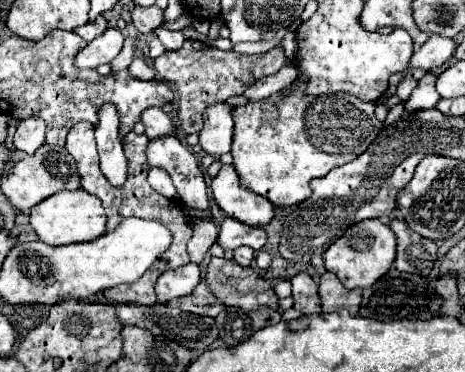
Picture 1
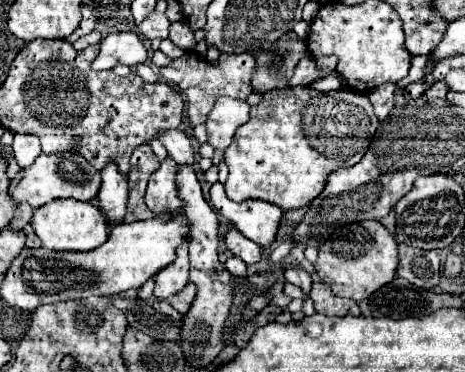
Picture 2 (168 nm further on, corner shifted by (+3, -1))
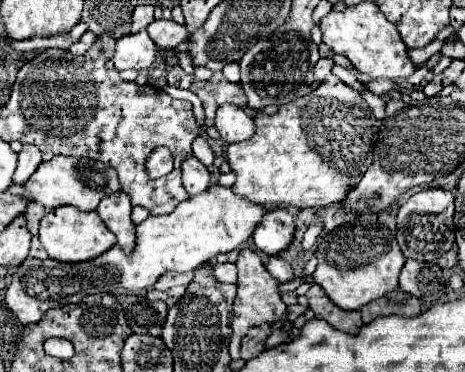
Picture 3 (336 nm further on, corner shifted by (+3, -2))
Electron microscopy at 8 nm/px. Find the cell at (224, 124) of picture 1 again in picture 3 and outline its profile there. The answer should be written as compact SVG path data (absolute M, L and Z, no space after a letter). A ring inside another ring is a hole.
M223 104L217 110L215 128L219 130L223 142L243 142L249 140L255 134L255 124L249 114L245 114L243 108L237 108L233 104Z

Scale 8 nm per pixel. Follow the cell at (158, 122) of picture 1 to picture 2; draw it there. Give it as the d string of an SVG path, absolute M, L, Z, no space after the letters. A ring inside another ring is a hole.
M165 129L165 131L159 131L157 139L163 143L169 157L173 157L177 163L193 165L193 147L185 133L181 133L179 129L169 129L169 131Z

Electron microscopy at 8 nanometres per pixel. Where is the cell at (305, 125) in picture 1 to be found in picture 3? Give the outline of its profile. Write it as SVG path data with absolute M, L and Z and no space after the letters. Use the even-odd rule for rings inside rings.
M329 74L317 90L313 90L309 96L281 106L277 114L267 116L259 112L255 118L257 132L253 134L253 138L229 144L227 162L237 176L233 192L259 204L285 204L301 210L341 202L347 192L357 186L357 182L373 162L373 146L377 142L379 124L381 122L373 116L363 96L351 86L343 84L337 76Z

